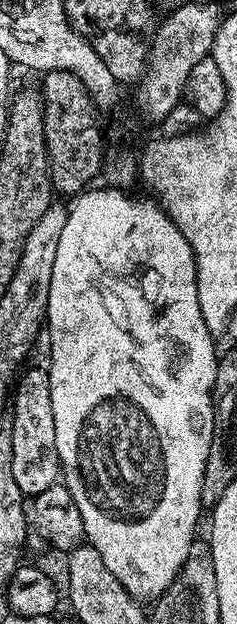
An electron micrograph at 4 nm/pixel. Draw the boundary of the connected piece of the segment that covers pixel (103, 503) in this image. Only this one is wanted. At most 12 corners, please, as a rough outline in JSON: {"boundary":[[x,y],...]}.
{"boundary":[[85,190],[51,274],[84,539],[138,602],[188,562],[219,355],[187,238]]}

